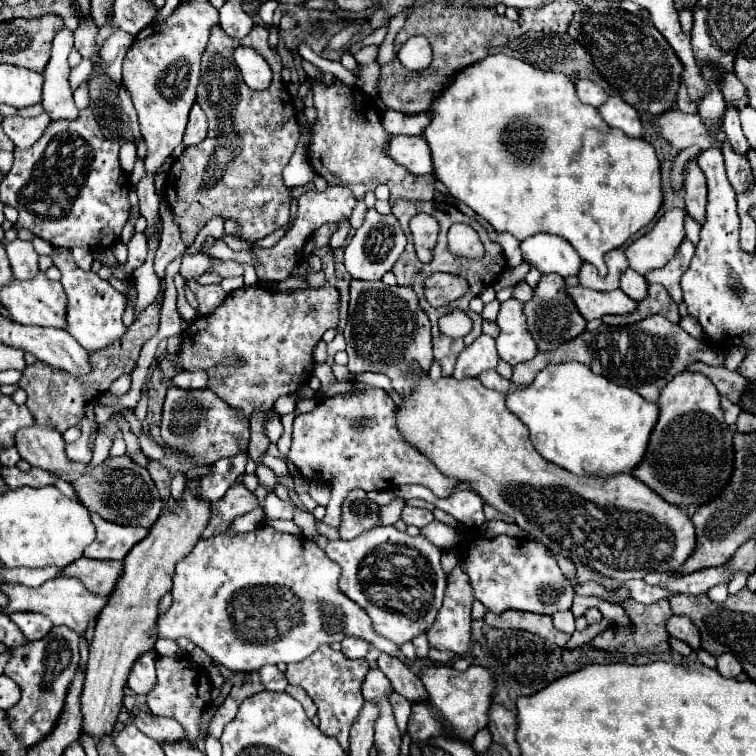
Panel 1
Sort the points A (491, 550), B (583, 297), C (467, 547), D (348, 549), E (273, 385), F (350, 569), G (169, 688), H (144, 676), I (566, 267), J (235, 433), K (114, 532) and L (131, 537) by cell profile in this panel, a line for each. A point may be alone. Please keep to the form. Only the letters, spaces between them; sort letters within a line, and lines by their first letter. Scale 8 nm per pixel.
A C
B
D F
E
G
H
I
J
K L

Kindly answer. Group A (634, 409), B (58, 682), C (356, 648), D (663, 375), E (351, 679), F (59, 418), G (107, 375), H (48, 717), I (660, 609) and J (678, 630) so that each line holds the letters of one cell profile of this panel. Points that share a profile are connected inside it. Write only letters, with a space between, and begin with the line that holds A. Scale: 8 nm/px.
A
B H
C
D
E
F G
I
J

